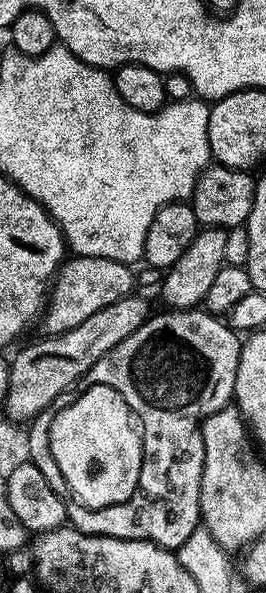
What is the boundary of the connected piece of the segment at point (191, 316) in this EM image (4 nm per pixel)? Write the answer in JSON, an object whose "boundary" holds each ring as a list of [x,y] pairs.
{"boundary":[[[199,308],[163,310],[160,316],[152,315],[140,328],[133,330],[125,342],[117,342],[117,346],[113,346],[105,358],[98,360],[79,379],[78,384],[89,384],[95,380],[111,388],[123,400],[127,418],[133,420],[135,416],[143,420],[147,450],[143,450],[139,466],[141,482],[137,482],[135,490],[117,508],[89,514],[85,506],[74,502],[67,504],[67,519],[77,530],[94,536],[148,540],[162,548],[176,550],[193,534],[195,528],[200,527],[201,474],[205,466],[201,425],[207,416],[232,403],[240,347],[240,333],[218,315]]]}

